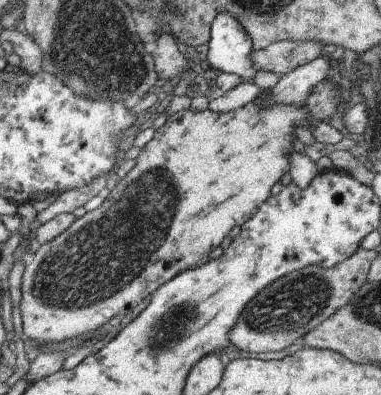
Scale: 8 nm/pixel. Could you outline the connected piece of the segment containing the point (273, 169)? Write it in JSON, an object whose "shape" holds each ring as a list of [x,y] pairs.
{"shape":[[[332,77],[322,80],[320,84],[316,85],[307,97],[305,104],[296,105],[278,102],[267,108],[266,101],[271,97],[273,91],[268,88],[262,88],[261,94],[253,102],[229,112],[214,112],[208,108],[203,111],[194,111],[194,109],[188,108],[167,115],[166,121],[155,131],[153,138],[143,147],[139,156],[136,157],[137,162],[134,167],[119,180],[112,191],[106,193],[104,203],[98,209],[85,213],[81,218],[78,218],[62,235],[59,235],[50,243],[41,245],[31,256],[28,265],[25,267],[21,283],[20,315],[24,334],[30,339],[44,344],[61,344],[74,338],[82,338],[96,330],[100,330],[100,327],[113,324],[114,321],[124,317],[124,315],[128,315],[134,307],[138,307],[144,299],[153,297],[156,290],[159,290],[160,287],[184,270],[207,264],[211,260],[212,251],[222,245],[222,241],[232,233],[232,229],[234,227],[241,228],[249,219],[252,219],[263,203],[271,197],[272,187],[286,173],[290,173],[296,127],[302,127],[302,125],[307,129],[312,127],[308,117],[313,117],[326,124],[330,120],[339,120],[346,106],[350,105],[347,99],[347,92],[347,85]]]}

